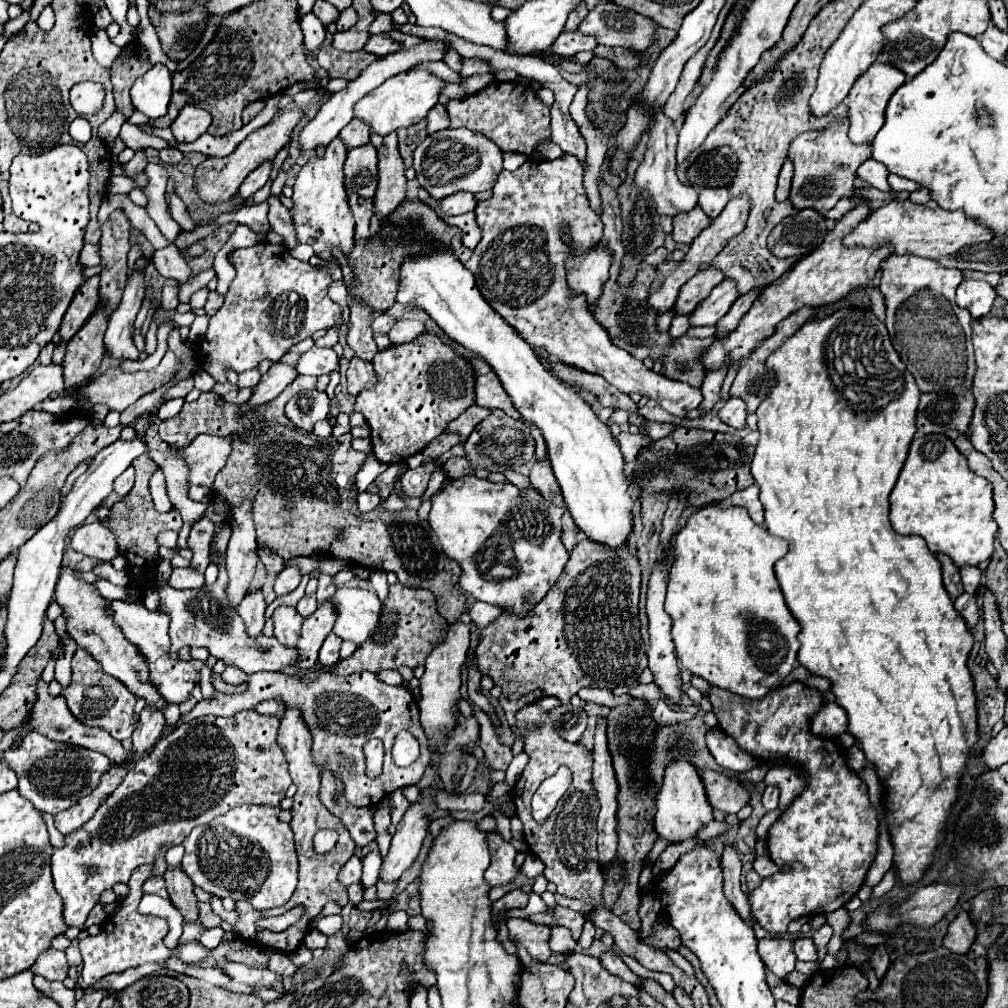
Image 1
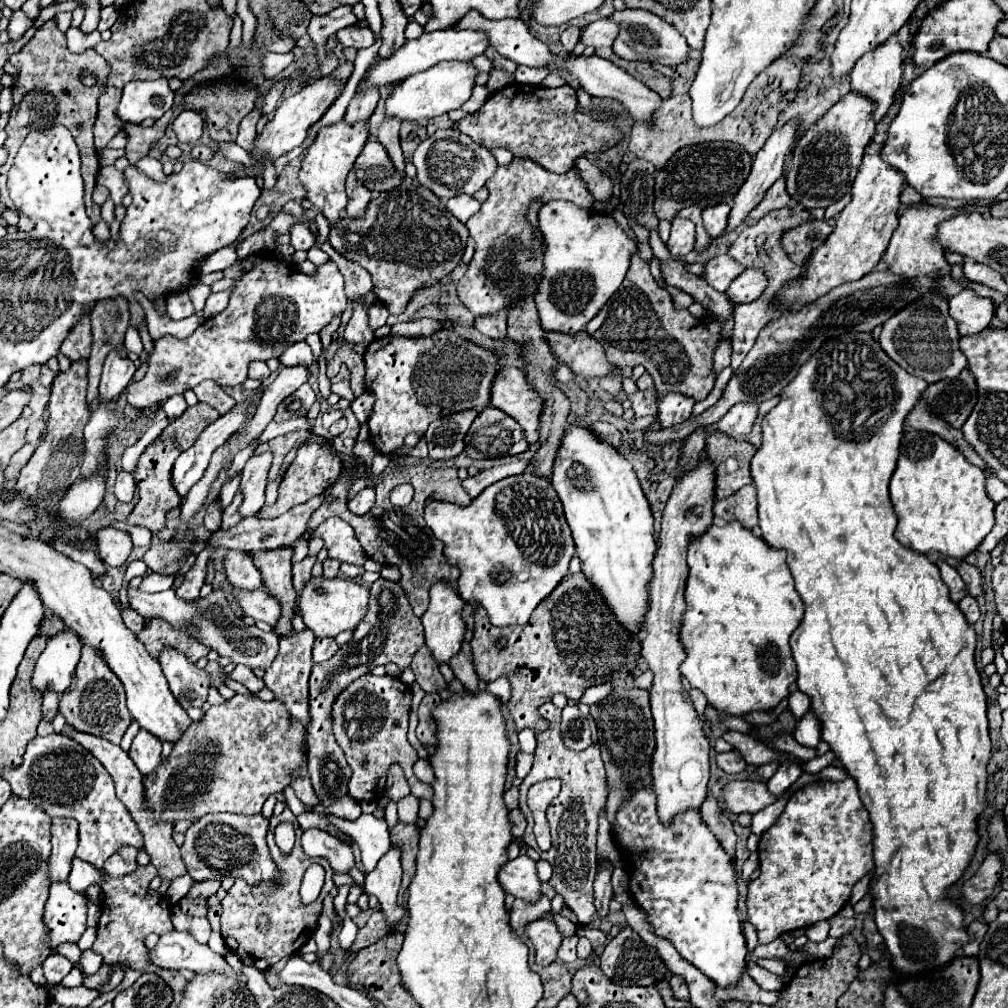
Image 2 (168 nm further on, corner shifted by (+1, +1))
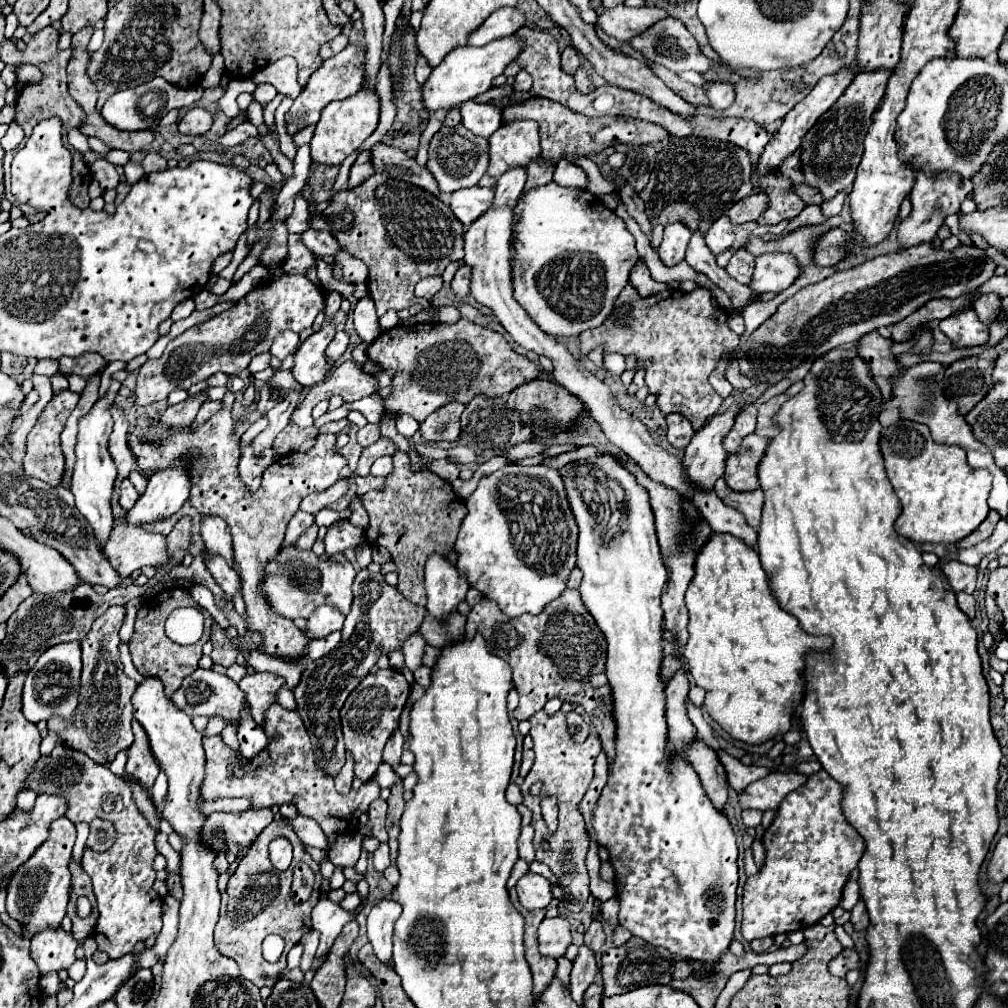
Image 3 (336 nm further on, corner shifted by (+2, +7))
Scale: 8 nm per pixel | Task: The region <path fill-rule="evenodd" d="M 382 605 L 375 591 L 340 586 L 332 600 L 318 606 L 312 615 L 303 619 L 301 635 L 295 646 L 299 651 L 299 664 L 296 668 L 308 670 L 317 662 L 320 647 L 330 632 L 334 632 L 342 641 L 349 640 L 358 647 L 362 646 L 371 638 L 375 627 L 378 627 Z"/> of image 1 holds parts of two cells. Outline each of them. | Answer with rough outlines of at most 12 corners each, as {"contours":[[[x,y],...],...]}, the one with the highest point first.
{"contours":[[[339,587],[332,632],[362,646],[378,627],[375,591]],[[332,600],[303,619],[297,669],[310,669],[338,618]]]}

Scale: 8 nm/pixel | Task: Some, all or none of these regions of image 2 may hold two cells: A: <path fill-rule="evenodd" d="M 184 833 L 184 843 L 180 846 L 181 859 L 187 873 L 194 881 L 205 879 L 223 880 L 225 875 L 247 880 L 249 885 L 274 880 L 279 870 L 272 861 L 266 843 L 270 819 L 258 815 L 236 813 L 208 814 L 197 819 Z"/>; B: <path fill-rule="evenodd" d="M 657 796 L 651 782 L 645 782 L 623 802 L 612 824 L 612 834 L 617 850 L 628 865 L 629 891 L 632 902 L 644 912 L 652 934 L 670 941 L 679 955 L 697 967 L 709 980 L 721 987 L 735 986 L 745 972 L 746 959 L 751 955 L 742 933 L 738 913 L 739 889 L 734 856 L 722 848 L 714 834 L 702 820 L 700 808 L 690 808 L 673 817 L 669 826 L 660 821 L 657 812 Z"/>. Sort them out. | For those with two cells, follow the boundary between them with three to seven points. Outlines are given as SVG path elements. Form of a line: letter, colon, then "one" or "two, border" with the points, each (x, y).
A: one
B: one

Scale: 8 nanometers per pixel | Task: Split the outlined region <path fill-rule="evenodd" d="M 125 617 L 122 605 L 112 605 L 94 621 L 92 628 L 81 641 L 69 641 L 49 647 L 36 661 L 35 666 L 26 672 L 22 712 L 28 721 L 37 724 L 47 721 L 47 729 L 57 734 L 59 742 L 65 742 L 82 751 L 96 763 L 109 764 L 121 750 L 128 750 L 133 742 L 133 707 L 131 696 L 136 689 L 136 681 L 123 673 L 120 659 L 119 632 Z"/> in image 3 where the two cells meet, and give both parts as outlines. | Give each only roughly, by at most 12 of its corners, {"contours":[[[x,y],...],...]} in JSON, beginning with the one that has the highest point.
{"contours":[[[122,605],[81,640],[81,675],[71,718],[47,729],[96,763],[133,742],[123,673]],[[81,641],[49,647],[26,672],[22,712],[37,724],[77,706]]]}

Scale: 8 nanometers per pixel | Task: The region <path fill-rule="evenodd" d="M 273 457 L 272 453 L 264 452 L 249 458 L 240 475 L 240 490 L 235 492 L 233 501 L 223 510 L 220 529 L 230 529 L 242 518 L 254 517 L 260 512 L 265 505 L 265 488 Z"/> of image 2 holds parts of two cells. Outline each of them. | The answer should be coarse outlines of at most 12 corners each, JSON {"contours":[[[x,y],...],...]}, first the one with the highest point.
{"contours":[[[253,455],[242,469],[242,518],[265,505],[273,455]],[[242,490],[223,510],[220,529],[230,529],[241,522],[239,507],[243,504]]]}

